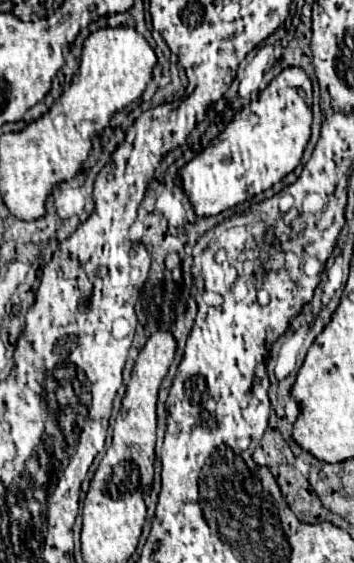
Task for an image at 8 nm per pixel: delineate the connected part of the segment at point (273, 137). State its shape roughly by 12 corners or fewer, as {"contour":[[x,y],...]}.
{"contour":[[284,68],[182,170],[198,216],[270,190],[310,140],[312,84]]}

